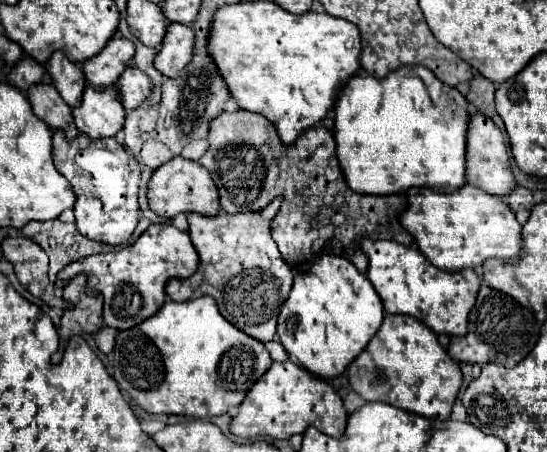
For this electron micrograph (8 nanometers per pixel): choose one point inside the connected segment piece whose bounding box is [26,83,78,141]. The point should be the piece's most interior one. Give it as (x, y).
(47, 104)

